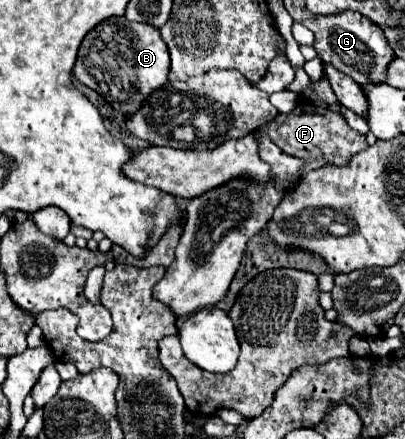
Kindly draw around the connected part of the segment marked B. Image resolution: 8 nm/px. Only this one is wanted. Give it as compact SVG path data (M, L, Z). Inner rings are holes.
M110 17L102 23L98 23L82 41L78 59L74 65L74 75L78 81L82 81L86 87L94 89L98 95L102 95L114 109L122 111L124 115L130 115L134 111L140 111L142 101L164 87L168 83L170 75L170 53L166 43L160 37L160 31L148 23L130 23L126 17Z

